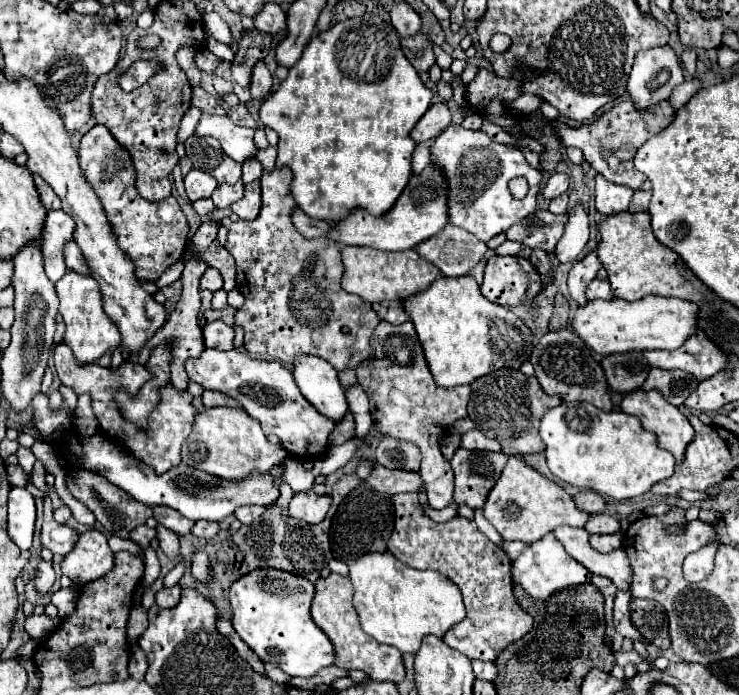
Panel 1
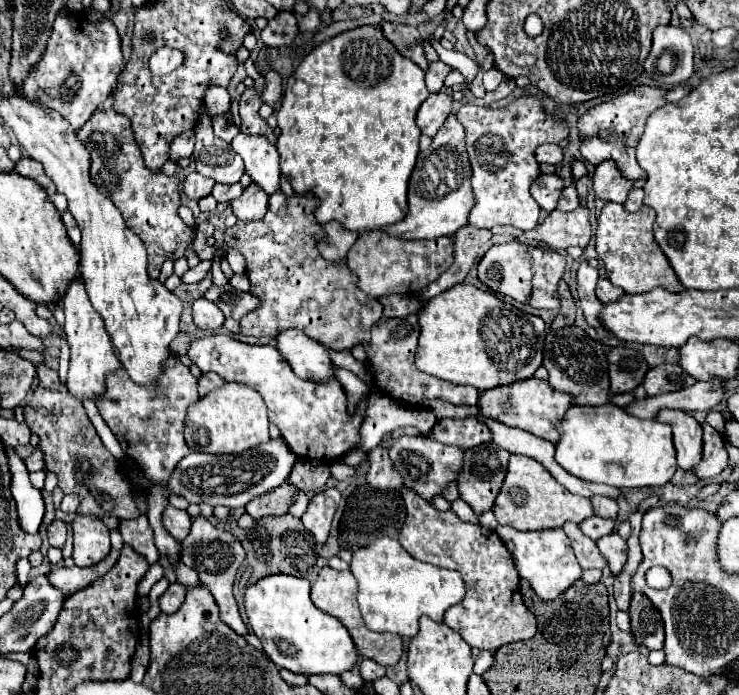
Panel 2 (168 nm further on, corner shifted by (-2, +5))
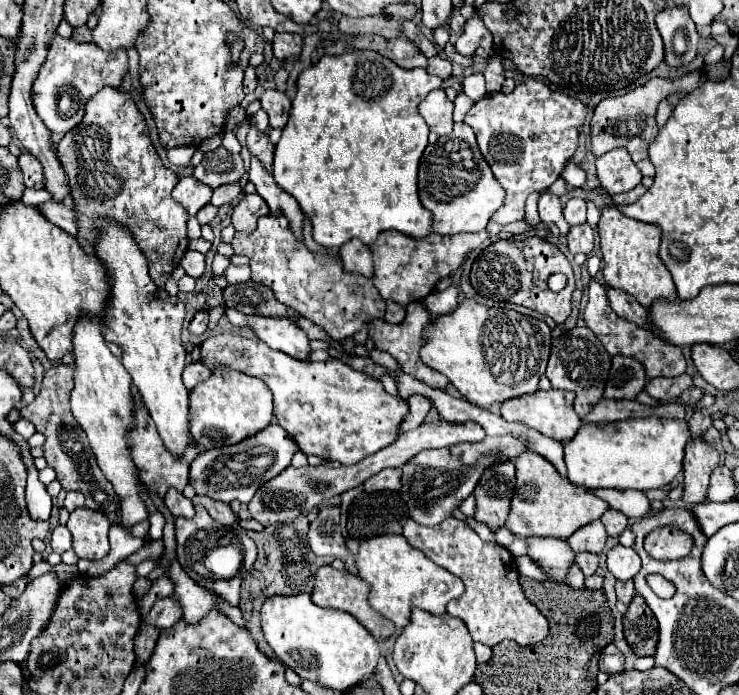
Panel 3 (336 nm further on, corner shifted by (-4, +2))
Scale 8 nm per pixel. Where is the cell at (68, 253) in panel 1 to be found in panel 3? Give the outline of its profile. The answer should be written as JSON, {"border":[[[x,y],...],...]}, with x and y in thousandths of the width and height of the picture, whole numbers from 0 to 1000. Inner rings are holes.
{"border":[[[64,289],[64,292],[50,295],[50,301],[72,324],[83,327],[85,332],[91,332],[99,341],[104,338],[104,321],[101,321],[101,306],[99,306],[96,295],[77,295],[74,289]]]}

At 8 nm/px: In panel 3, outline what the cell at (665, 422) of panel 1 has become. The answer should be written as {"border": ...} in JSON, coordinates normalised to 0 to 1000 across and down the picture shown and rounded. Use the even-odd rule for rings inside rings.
{"border":[[[940,632],[930,640],[927,663],[924,663],[924,681],[927,681],[927,706],[924,721],[927,724],[951,724],[957,721],[957,704],[959,704],[959,686],[965,675],[973,666],[973,652],[951,632]]]}

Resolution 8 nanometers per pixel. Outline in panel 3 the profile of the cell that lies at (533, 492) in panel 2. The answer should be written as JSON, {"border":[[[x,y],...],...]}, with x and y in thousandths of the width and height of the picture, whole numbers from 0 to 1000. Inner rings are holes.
{"border":[[[710,649],[705,658],[700,658],[697,672],[700,698],[691,721],[686,761],[694,764],[700,773],[751,773],[765,778],[781,761],[811,747],[821,732],[827,732],[824,724],[802,712],[797,704],[781,701],[759,686],[756,678],[724,649]]]}

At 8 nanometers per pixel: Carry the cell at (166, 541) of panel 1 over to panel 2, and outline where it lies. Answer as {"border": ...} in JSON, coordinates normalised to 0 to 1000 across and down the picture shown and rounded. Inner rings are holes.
{"border":[[[226,728],[221,737],[221,757],[240,780],[248,780],[248,774],[256,768],[258,748],[250,734],[240,734],[234,728]]]}

